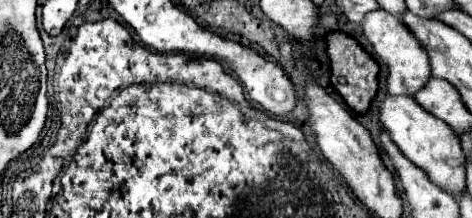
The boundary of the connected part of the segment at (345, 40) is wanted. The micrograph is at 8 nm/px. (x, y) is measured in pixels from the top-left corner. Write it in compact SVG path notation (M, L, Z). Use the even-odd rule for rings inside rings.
M332 31L326 33L324 37L326 43L326 55L330 61L330 83L332 87L342 95L342 99L346 101L346 105L356 111L356 113L366 113L376 89L378 89L378 63L356 43L356 39L352 39L346 33L340 31Z

